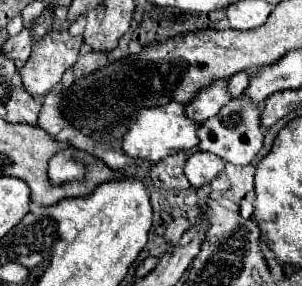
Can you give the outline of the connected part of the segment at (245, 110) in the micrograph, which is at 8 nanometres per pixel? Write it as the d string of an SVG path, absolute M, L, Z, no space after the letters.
M235 98L225 108L221 108L219 114L215 114L211 120L205 120L199 128L199 150L211 152L219 156L225 162L231 162L235 166L247 166L257 156L257 152L263 146L263 130L259 124L259 112L261 108L251 108L251 104L243 104L243 100Z

